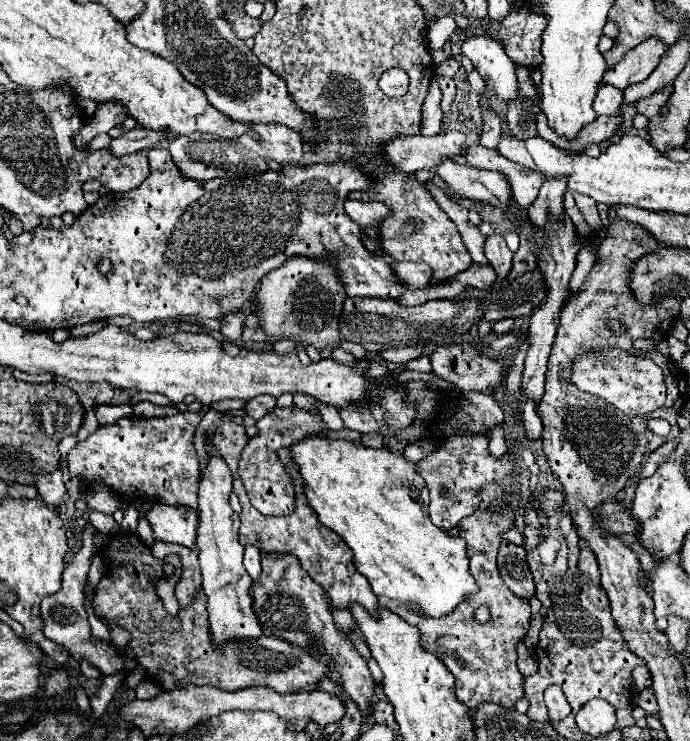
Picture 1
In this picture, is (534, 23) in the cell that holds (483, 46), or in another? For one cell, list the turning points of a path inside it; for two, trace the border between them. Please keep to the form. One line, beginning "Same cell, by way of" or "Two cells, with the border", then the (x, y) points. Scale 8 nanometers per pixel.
Two cells, with the border (500, 43), (503, 44), (503, 47), (505, 48), (505, 51), (507, 52), (509, 59), (511, 59), (511, 61), (513, 61), (513, 63), (516, 64)

